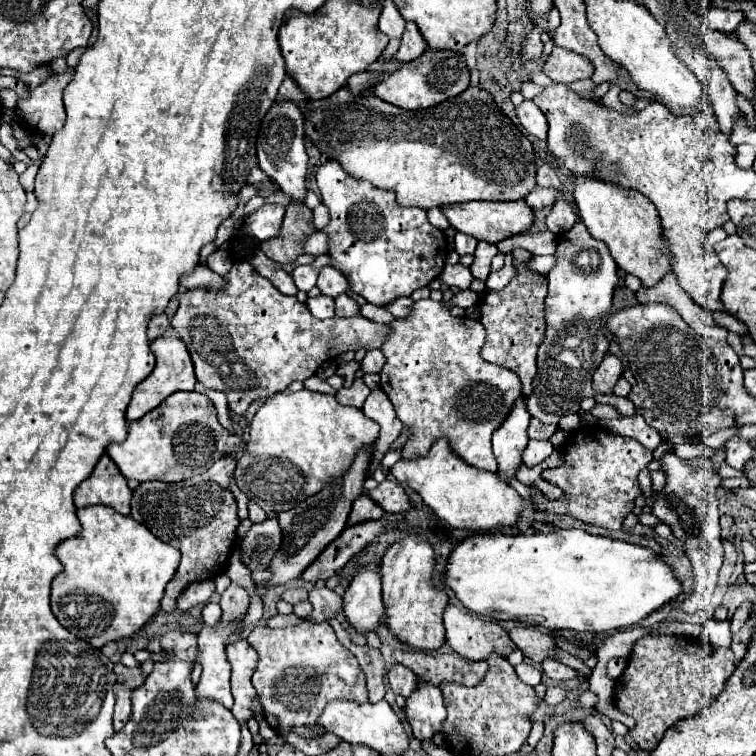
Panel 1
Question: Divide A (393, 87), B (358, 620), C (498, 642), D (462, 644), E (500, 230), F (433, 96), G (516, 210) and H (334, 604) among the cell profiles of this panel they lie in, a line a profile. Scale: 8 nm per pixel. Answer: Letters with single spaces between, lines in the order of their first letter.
A F
B
C D
E G
H

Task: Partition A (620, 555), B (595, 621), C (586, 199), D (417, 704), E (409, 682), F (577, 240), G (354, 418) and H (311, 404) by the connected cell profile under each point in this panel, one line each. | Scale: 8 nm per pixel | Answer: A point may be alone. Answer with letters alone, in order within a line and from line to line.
A B
C
D
E
F
G H

